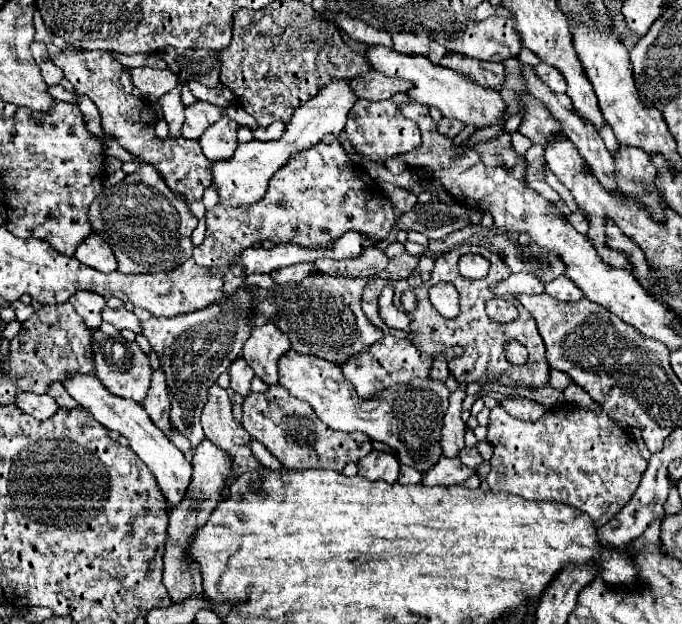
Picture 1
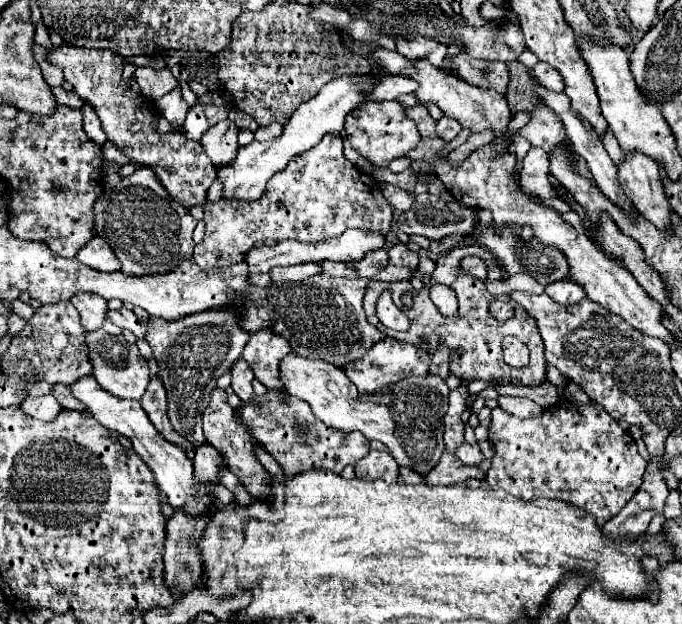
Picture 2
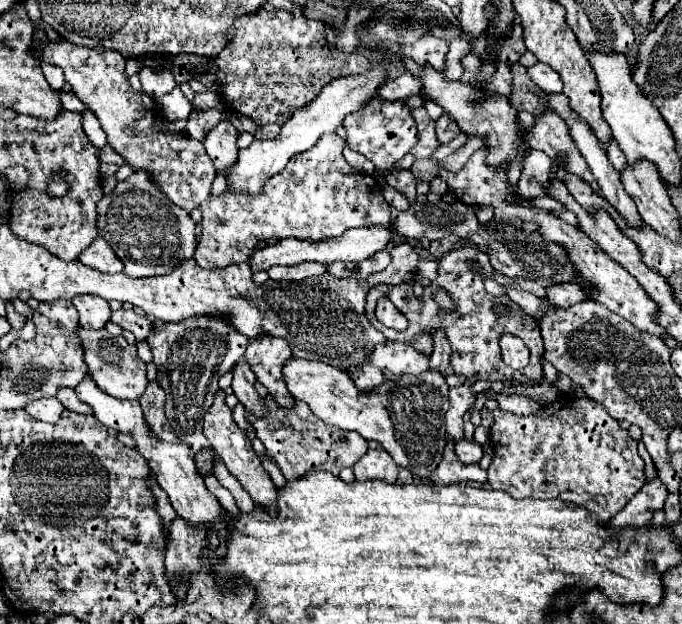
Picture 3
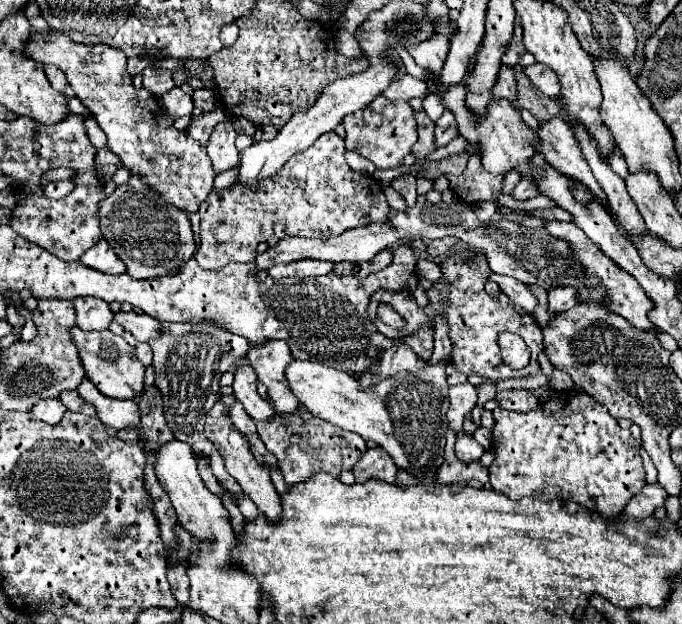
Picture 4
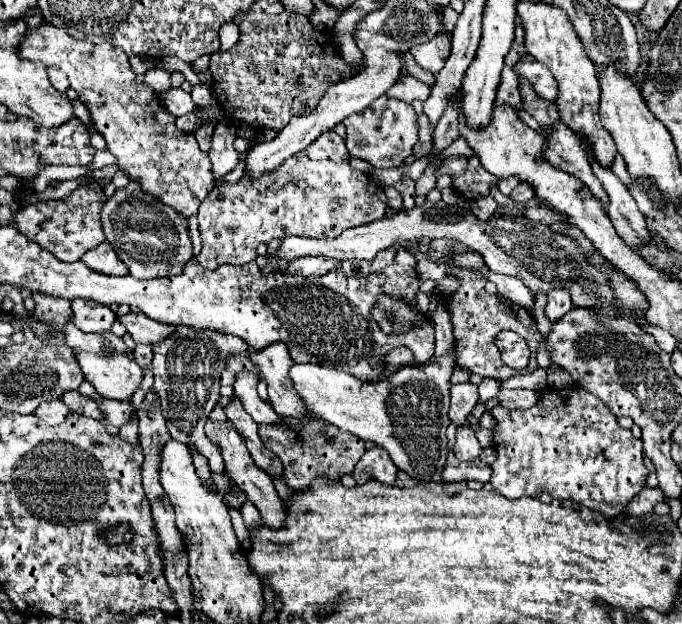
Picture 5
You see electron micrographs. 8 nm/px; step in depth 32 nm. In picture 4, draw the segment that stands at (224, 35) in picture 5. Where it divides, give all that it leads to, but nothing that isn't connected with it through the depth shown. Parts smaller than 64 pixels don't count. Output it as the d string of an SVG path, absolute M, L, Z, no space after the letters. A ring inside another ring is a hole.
M235 23L228 24L222 29L220 37L225 48L229 48L234 44L238 37L238 32L239 30Z

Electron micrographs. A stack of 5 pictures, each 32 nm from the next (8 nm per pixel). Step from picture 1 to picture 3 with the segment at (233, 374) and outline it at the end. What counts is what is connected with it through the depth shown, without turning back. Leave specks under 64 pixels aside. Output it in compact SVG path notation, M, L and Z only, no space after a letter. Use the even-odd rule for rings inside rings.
M238 362L232 370L234 374L234 380L232 380L232 390L234 394L238 396L238 400L252 412L256 412L256 416L262 416L266 412L260 396L256 394L254 390L254 382L256 382L256 376L252 372L252 368L246 364L246 362Z

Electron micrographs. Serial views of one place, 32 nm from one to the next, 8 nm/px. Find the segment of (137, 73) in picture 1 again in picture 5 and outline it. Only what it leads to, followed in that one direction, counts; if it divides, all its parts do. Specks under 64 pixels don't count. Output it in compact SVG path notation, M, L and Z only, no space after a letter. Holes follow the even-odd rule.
M150 68L150 70L146 70L144 82L146 82L146 86L150 84L150 88L152 88L156 94L162 94L162 92L166 92L166 90L172 88L170 72L168 72L168 70L160 70L160 68Z

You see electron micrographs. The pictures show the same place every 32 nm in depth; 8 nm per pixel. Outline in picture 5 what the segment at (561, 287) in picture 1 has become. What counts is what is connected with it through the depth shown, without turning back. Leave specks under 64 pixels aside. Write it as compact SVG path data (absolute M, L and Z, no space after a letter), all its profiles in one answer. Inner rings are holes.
M552 290L548 294L546 316L550 318L550 322L554 322L556 318L564 316L572 306L574 304L572 304L572 298L570 298L570 290Z

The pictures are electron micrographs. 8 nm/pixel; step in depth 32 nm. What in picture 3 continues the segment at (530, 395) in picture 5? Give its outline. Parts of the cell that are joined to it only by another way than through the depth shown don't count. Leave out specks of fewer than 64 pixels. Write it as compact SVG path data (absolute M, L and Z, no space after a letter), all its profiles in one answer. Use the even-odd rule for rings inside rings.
M498 394L496 400L498 400L498 404L500 404L502 410L512 412L512 414L516 414L516 416L528 416L528 414L540 410L540 406L538 406L534 400L530 400L530 398L526 398L526 396L518 396L518 394L512 394L512 396Z

